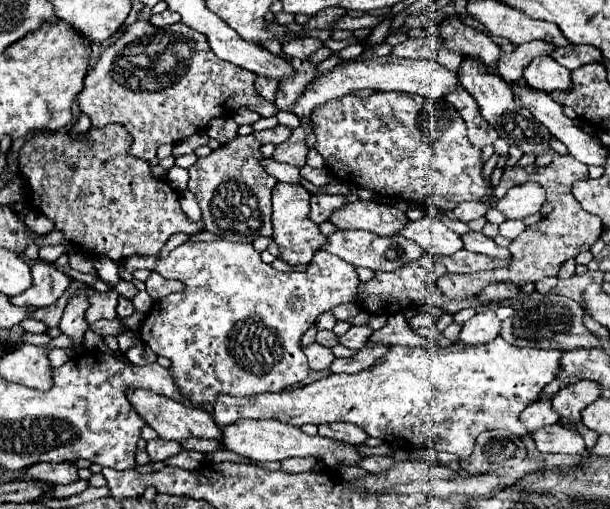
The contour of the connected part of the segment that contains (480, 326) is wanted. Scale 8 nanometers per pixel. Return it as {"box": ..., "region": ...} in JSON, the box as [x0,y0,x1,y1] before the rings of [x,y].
{"box":[460,308,500,344],"region":[[[492,308],[480,310],[460,330],[460,340],[466,344],[486,344],[498,336],[500,320]]]}

